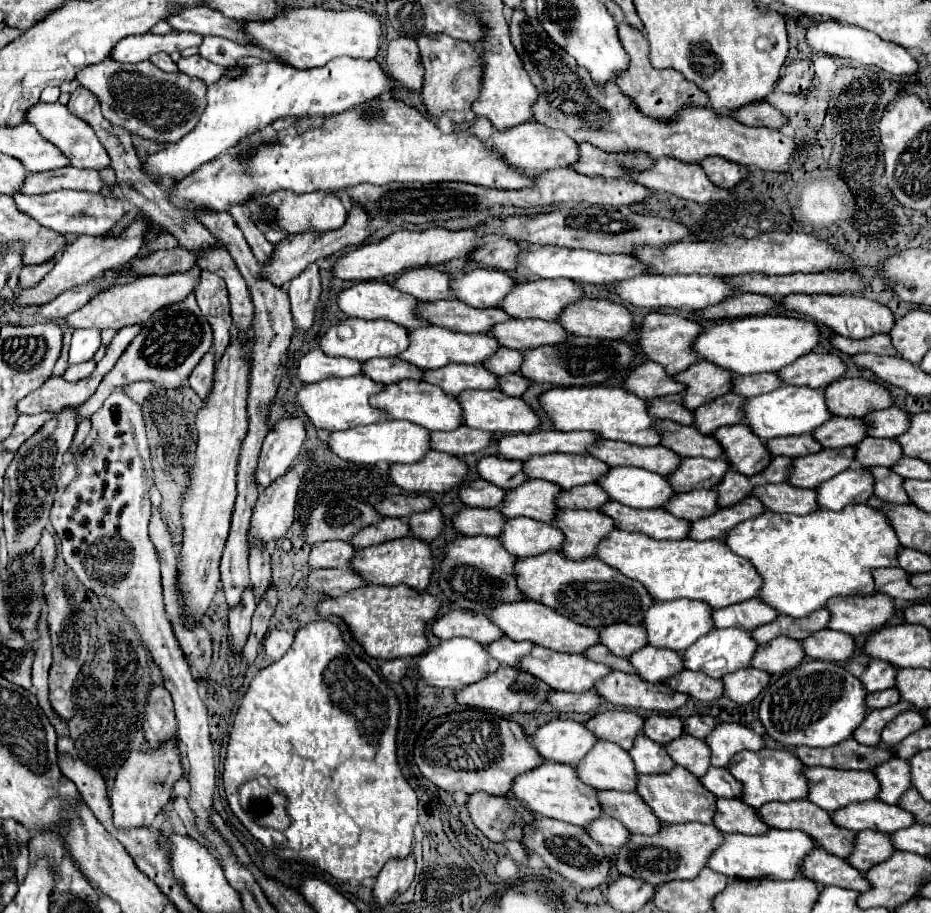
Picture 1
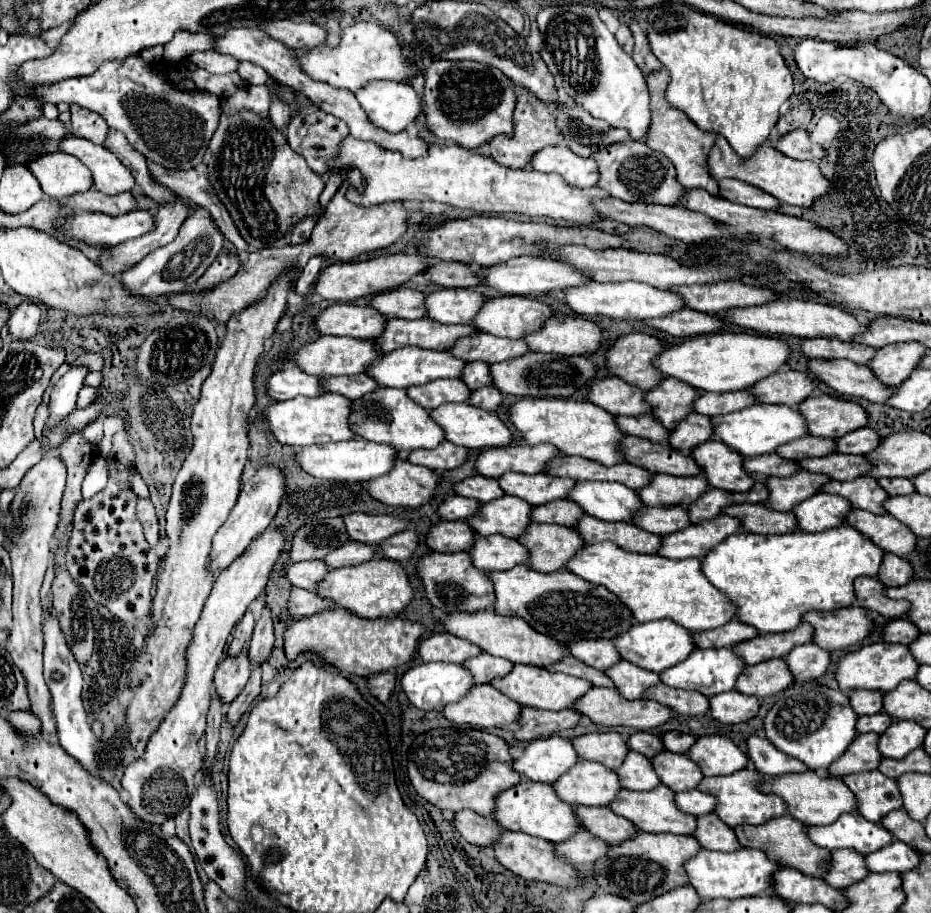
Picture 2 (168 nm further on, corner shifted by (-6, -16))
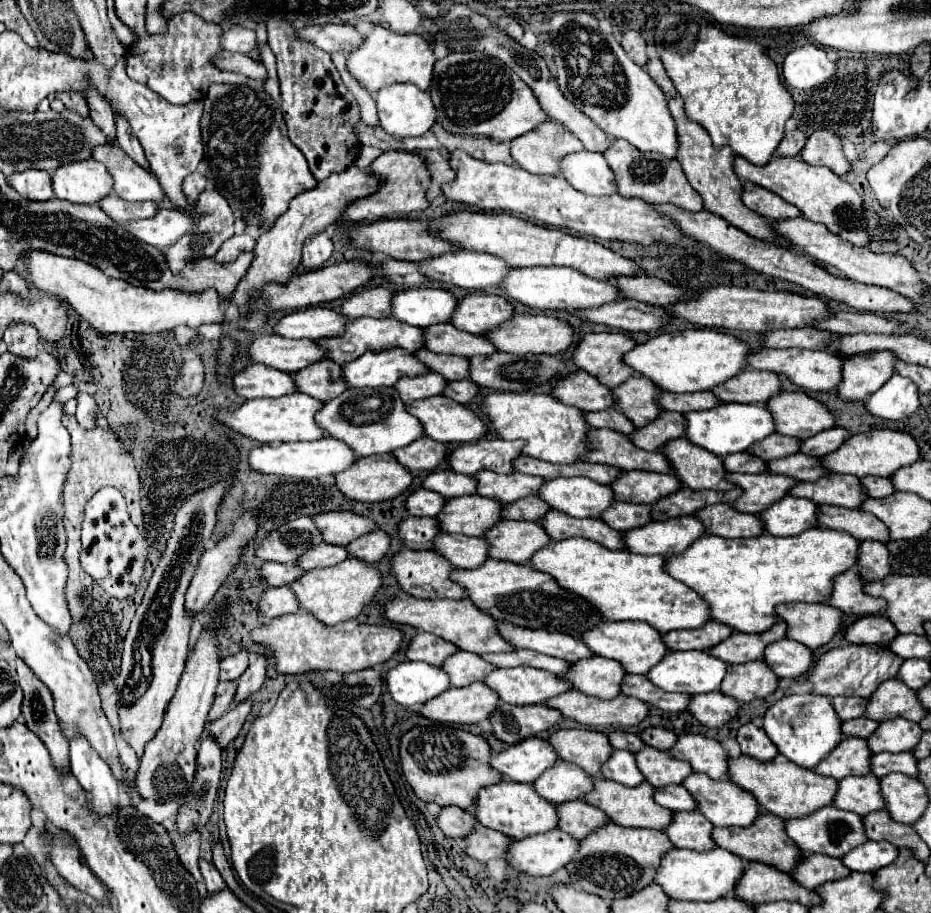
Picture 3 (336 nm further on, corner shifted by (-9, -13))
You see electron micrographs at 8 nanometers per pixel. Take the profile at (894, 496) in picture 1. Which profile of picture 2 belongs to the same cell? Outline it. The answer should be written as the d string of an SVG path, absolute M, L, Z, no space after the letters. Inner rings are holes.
M870 476L856 478L850 482L830 480L822 488L822 492L838 494L838 496L850 500L854 508L862 508L862 510L868 510L872 514L886 514L884 502L890 498L890 496L886 496L886 492L882 492L882 486Z

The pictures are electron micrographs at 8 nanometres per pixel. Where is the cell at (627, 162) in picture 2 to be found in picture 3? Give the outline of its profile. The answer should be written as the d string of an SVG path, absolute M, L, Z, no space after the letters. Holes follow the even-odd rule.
M615 139L613 145L603 153L609 167L615 171L619 195L623 197L641 197L649 203L671 203L687 211L703 211L703 199L701 195L689 185L679 161L671 161L667 157L661 157L661 153L643 153L629 145L627 141Z

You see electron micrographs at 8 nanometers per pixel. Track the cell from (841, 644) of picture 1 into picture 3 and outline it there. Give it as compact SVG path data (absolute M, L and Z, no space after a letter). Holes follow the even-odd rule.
M781 639L775 641L773 645L767 645L763 653L763 661L769 663L769 669L777 677L795 679L799 675L805 675L807 669L811 669L813 655L811 649L807 649L805 645L793 639Z

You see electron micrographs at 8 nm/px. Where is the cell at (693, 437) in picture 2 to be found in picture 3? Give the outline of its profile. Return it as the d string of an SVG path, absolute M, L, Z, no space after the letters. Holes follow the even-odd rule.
M659 413L649 425L635 429L629 435L631 443L645 451L659 451L667 441L681 437L685 431L685 419L681 413Z

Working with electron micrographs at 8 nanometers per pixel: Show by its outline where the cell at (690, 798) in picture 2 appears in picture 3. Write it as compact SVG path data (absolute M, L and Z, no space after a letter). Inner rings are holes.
M667 785L667 787L655 789L653 799L657 805L671 809L671 811L693 811L693 809L697 809L695 799L681 785Z

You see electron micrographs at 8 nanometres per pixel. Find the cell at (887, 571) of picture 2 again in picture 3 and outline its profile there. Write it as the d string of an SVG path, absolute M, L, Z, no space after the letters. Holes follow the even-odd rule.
M861 541L861 553L857 557L857 573L863 581L877 581L889 575L889 553L879 541Z

